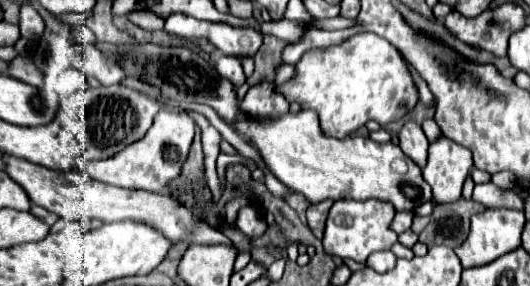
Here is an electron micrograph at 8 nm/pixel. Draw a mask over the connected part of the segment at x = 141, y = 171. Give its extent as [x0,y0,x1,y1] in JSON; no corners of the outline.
[78,110,196,192]

